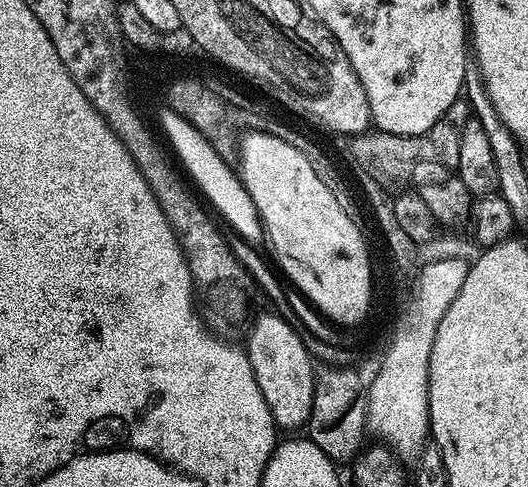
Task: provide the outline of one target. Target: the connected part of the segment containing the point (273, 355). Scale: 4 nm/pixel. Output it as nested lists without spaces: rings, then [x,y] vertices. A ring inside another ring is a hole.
[[[270,312],[255,318],[249,330],[247,353],[255,372],[255,380],[259,384],[259,392],[263,392],[263,400],[267,400],[273,422],[282,431],[293,430],[296,426],[304,427],[311,416],[315,359],[309,354],[295,328],[278,313]]]

